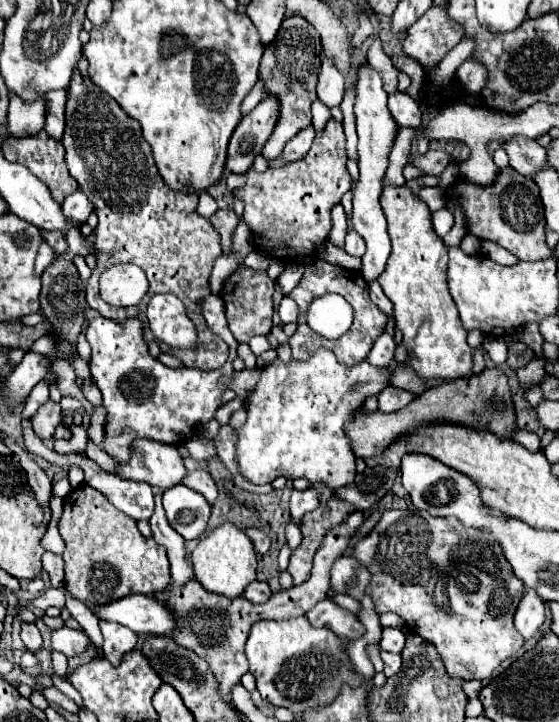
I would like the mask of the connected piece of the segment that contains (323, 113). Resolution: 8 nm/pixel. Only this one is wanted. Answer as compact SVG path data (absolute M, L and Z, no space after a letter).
M315 100L313 102L313 124L315 124L315 130L321 130L321 126L325 126L329 118L331 118L329 108L321 100Z

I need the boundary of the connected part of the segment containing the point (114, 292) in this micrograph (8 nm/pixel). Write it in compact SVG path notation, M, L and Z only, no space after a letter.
M115 264L101 274L101 298L113 306L137 306L147 294L145 272L135 264Z

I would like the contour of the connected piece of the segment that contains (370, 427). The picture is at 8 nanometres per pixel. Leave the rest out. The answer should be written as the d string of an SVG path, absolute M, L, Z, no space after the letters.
M483 370L481 374L467 376L461 380L445 382L437 388L423 392L417 400L407 404L397 412L371 412L363 414L363 406L349 416L349 424L345 424L345 434L349 436L349 446L353 454L359 458L369 458L381 454L395 438L407 432L415 432L419 426L429 422L453 422L471 428L491 428L493 434L499 438L511 438L511 430L515 428L515 410L509 392L507 378L501 370Z

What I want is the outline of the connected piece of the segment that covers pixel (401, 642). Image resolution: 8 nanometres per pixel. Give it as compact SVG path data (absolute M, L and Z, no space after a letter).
M383 628L381 648L387 652L401 652L405 646L405 636L399 628Z

